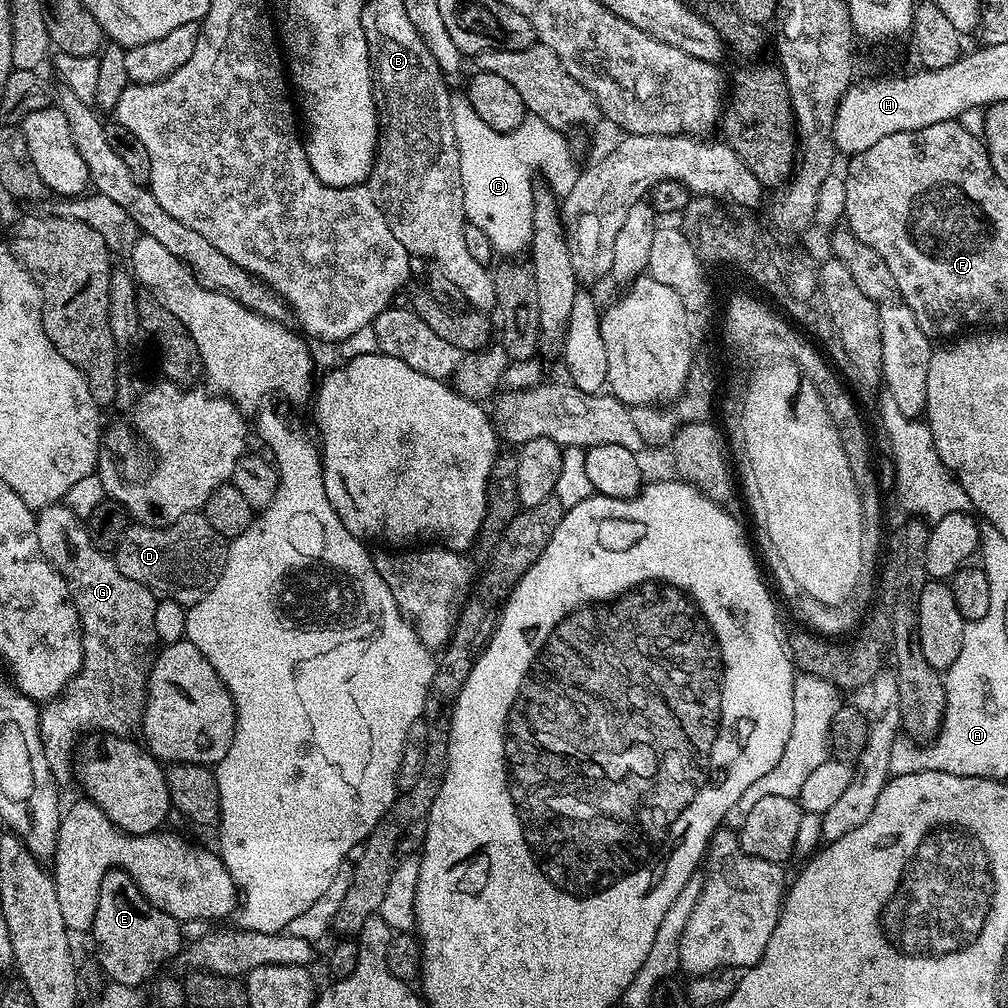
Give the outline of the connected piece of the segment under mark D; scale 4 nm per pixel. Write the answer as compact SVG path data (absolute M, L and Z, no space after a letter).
M187 512L178 522L167 524L165 528L133 523L126 534L122 534L114 559L126 578L134 578L134 582L155 592L159 599L191 606L218 582L228 557L228 546L229 541L220 536L200 512Z

